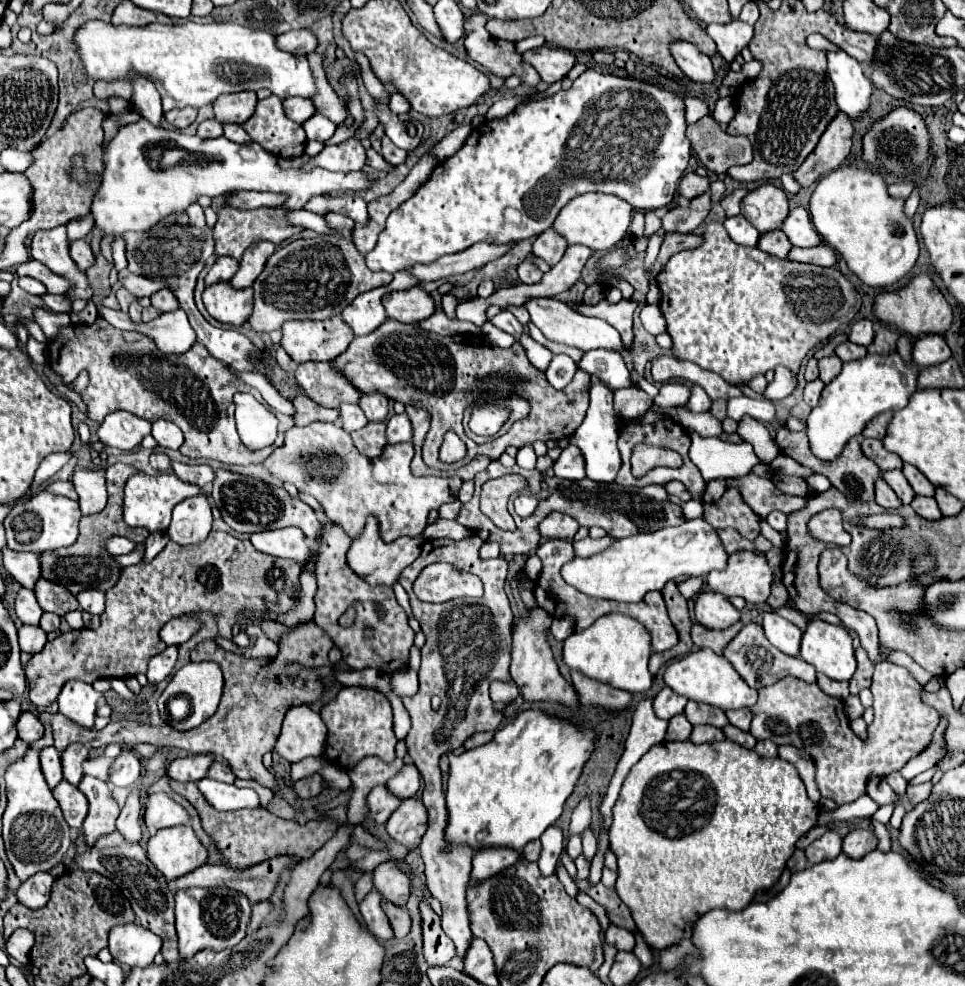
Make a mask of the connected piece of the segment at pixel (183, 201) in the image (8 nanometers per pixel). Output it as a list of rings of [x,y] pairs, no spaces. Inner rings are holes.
[[[145,119],[137,123],[121,125],[117,129],[117,135],[107,145],[102,145],[102,153],[104,169],[91,203],[91,215],[95,219],[95,225],[93,231],[87,235],[87,239],[89,241],[93,239],[95,229],[103,233],[101,239],[113,235],[111,251],[113,251],[117,271],[127,267],[127,251],[123,239],[125,231],[149,231],[167,215],[183,213],[201,195],[217,197],[235,189],[273,191],[287,197],[287,201],[281,207],[303,209],[303,205],[315,195],[345,193],[345,191],[357,191],[369,187],[369,179],[365,179],[363,171],[333,173],[323,167],[315,167],[309,171],[305,171],[303,167],[283,169],[277,163],[277,157],[255,141],[233,143],[227,137],[199,139],[197,135],[183,135],[183,133],[171,133],[167,129],[155,129]],[[155,145],[161,145],[163,149],[165,147],[189,149],[193,161],[179,163],[169,169],[151,169],[147,159],[147,149]],[[149,189],[153,189],[153,193],[149,193]]]

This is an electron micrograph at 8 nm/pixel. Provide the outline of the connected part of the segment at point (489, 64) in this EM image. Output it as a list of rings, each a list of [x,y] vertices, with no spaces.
[[[481,13],[465,21],[465,49],[469,57],[489,69],[493,75],[499,75],[503,79],[517,75],[523,85],[537,87],[541,81],[537,71],[531,65],[525,65],[521,61],[521,55],[515,55],[513,43],[489,35],[485,23],[487,17],[481,17]]]

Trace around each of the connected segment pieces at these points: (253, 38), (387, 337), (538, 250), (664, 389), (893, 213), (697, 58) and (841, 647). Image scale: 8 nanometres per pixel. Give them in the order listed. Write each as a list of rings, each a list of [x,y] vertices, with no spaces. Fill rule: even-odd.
[[[89,19],[73,35],[73,45],[83,63],[85,75],[95,81],[131,79],[131,73],[155,77],[153,83],[163,99],[163,111],[181,107],[203,107],[221,93],[269,89],[279,99],[293,95],[313,97],[315,79],[305,55],[293,55],[275,47],[275,37],[263,31],[251,31],[233,23],[183,23],[145,27],[111,25]]]
[[[387,319],[379,329],[365,337],[355,337],[349,349],[339,359],[335,359],[335,365],[345,375],[349,375],[349,379],[361,389],[361,393],[383,393],[391,401],[415,405],[429,411],[431,429],[425,435],[423,461],[427,467],[439,471],[447,471],[447,465],[437,461],[441,437],[447,429],[453,429],[467,445],[467,457],[461,461],[461,465],[467,465],[479,453],[497,459],[505,451],[507,443],[519,449],[535,441],[567,439],[581,425],[581,419],[585,417],[585,411],[589,407],[589,373],[577,371],[577,375],[569,383],[569,391],[557,391],[545,379],[545,373],[531,365],[521,343],[513,343],[513,347],[501,349],[489,343],[485,335],[441,337],[423,331],[413,323],[405,325],[393,319]],[[485,379],[497,379],[497,389],[481,391],[481,387],[485,387]],[[489,395],[493,395],[495,399],[509,399],[513,395],[519,395],[529,403],[531,411],[525,419],[513,423],[511,433],[489,443],[477,445],[467,439],[463,427],[451,419],[451,413],[465,411],[465,407],[471,407],[479,401],[489,401]]]
[[[547,229],[533,241],[533,255],[543,259],[550,267],[556,265],[567,249],[563,237],[559,237],[553,229]]]
[[[663,383],[659,389],[659,395],[655,397],[655,403],[663,409],[675,407],[675,405],[685,405],[689,399],[689,389],[679,383]]]
[[[839,167],[825,175],[809,203],[811,221],[817,233],[847,263],[847,267],[869,287],[889,287],[899,283],[919,257],[919,243],[911,219],[903,215],[903,199],[891,199],[879,173],[855,167]]]
[[[675,41],[671,45],[671,53],[681,71],[685,71],[685,75],[689,75],[693,81],[697,83],[715,81],[715,69],[711,65],[711,59],[705,53],[701,53],[695,45],[689,45],[685,41]]]
[[[825,621],[809,623],[801,639],[799,657],[813,663],[817,673],[825,673],[837,681],[847,681],[855,673],[855,655],[849,633],[845,627]]]

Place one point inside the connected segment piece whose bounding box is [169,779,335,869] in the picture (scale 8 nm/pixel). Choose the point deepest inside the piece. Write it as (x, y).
(257, 835)

